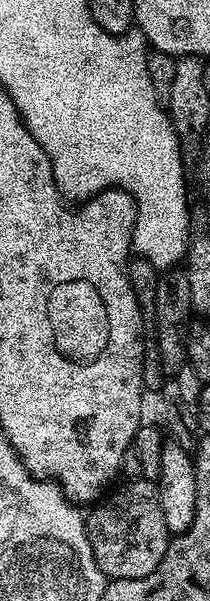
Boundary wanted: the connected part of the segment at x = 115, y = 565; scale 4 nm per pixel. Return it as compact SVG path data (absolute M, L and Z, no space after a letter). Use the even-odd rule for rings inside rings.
M134 477L126 481L111 499L105 499L93 508L95 511L91 515L85 516L96 565L107 580L148 577L148 573L164 561L164 553L170 548L172 538L164 525L157 486L149 479Z

